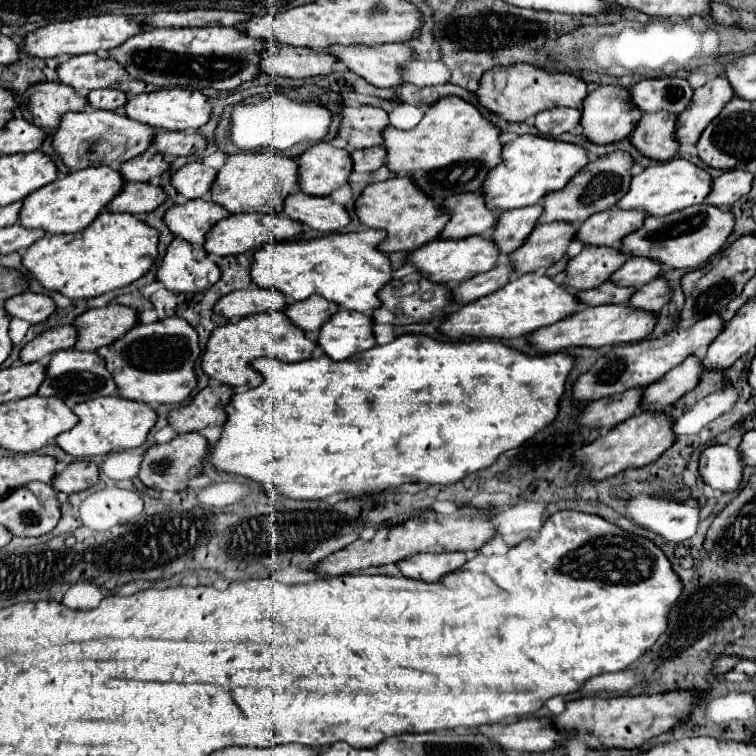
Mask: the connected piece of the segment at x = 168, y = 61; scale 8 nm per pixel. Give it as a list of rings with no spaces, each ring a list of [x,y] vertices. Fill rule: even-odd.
[[[215,26],[215,28],[153,28],[153,30],[145,30],[145,32],[139,32],[135,36],[127,38],[117,48],[107,50],[107,58],[113,60],[113,62],[117,62],[117,64],[121,64],[131,78],[143,80],[145,84],[153,84],[153,86],[159,86],[159,88],[175,88],[175,86],[181,86],[181,88],[191,88],[191,90],[203,90],[207,86],[207,88],[215,88],[215,90],[227,92],[227,90],[235,90],[239,84],[243,84],[243,82],[247,82],[247,80],[251,80],[253,76],[259,74],[259,52],[263,52],[263,48],[267,48],[263,44],[263,40],[251,40],[245,32],[239,32],[237,28],[223,28],[223,26]]]

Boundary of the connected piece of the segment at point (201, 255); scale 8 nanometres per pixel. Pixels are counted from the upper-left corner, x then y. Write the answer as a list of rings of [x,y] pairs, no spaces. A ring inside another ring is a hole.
[[[173,238],[155,276],[167,290],[201,292],[215,284],[221,272],[203,248],[193,248],[185,240]]]

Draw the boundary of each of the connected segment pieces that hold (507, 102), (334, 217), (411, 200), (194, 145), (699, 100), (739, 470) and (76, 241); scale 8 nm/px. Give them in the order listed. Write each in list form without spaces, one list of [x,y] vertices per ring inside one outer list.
[[[515,64],[507,68],[491,68],[479,80],[479,90],[475,92],[477,100],[493,114],[501,116],[507,122],[529,122],[539,112],[555,106],[581,108],[587,96],[587,84],[567,72],[547,72],[529,64]]]
[[[301,190],[285,198],[283,214],[319,232],[343,230],[351,220],[345,206],[331,202],[327,196],[309,196]]]
[[[407,176],[369,184],[359,194],[353,208],[363,226],[387,232],[385,240],[377,246],[385,254],[397,252],[397,250],[413,252],[413,250],[421,248],[423,244],[435,240],[449,220],[449,216],[443,210],[439,210],[439,206],[429,196],[423,196],[423,192],[419,192],[419,188],[415,188],[415,184],[411,184],[411,180],[407,180]]]
[[[195,130],[159,132],[155,134],[151,146],[163,156],[169,156],[169,154],[171,156],[191,156],[191,154],[199,154],[207,146],[207,140]]]
[[[717,76],[705,86],[697,88],[687,112],[677,116],[675,138],[679,144],[697,144],[701,132],[707,124],[723,110],[723,106],[733,98],[733,88],[727,84],[727,78]]]
[[[709,446],[701,454],[699,472],[703,482],[721,492],[735,492],[743,480],[743,462],[737,450],[729,446]]]
[[[101,212],[91,226],[77,234],[67,234],[67,236],[43,236],[37,240],[33,246],[29,246],[23,254],[23,266],[31,272],[31,276],[51,292],[59,292],[71,300],[79,298],[93,298],[101,296],[105,292],[111,292],[115,288],[123,288],[131,284],[133,280],[141,278],[151,266],[157,256],[157,230],[149,228],[145,222],[137,220],[131,214],[111,214],[111,212]]]

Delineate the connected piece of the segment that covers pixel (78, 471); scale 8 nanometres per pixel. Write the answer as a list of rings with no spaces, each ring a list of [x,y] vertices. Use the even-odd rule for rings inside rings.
[[[91,460],[71,462],[63,472],[55,474],[53,488],[57,492],[75,494],[79,490],[87,490],[99,482],[99,468]]]

